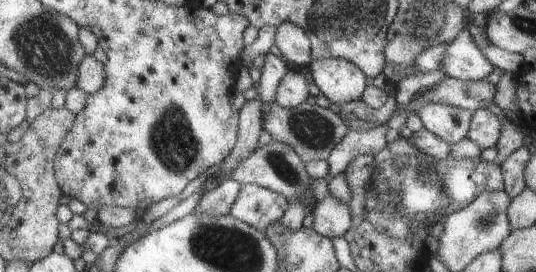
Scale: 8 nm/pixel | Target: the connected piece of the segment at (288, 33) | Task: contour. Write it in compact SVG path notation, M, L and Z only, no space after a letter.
M283 21L276 26L274 44L289 66L305 68L312 61L310 39L296 24Z

